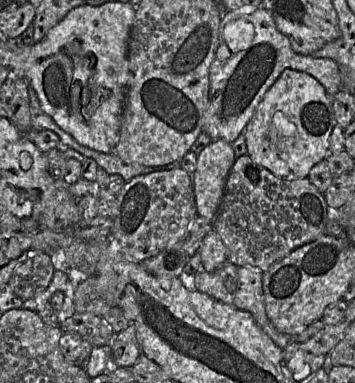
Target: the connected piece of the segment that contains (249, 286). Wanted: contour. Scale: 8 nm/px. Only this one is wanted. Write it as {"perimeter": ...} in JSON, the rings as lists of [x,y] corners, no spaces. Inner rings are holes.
{"perimeter":[[[239,266],[238,285],[233,305],[251,313],[257,325],[278,347],[283,349],[289,343],[290,338],[276,330],[266,314],[262,286],[263,273],[256,266]]]}

